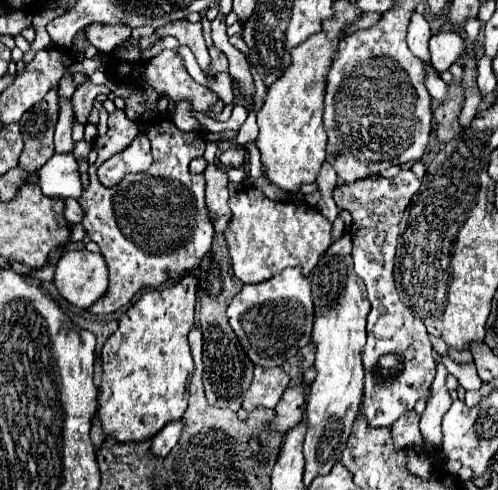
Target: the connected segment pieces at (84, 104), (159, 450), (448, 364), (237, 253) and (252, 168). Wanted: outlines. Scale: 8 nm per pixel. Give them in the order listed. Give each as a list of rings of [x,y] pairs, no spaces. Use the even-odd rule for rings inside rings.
[[[85,78],[83,84],[77,86],[73,98],[71,98],[71,104],[73,104],[73,112],[75,112],[75,118],[85,124],[85,118],[89,116],[89,112],[93,110],[93,102],[99,94],[108,95],[110,90],[107,90],[104,85],[91,84],[89,78]]]
[[[175,420],[175,422],[165,424],[163,430],[153,438],[153,446],[151,446],[153,454],[167,456],[171,452],[171,448],[179,442],[181,432],[183,432],[183,420]]]
[[[441,356],[441,364],[449,370],[451,376],[457,378],[459,386],[465,390],[479,390],[481,388],[481,378],[477,378],[477,372],[473,370],[473,364],[457,364],[449,356]]]
[[[245,186],[229,198],[231,218],[225,228],[225,242],[229,248],[235,276],[243,284],[257,284],[273,274],[279,274],[287,266],[301,266],[309,274],[319,262],[321,254],[333,244],[333,224],[307,204],[275,202],[261,190]]]
[[[247,144],[247,152],[249,152],[249,176],[251,176],[251,178],[259,178],[259,176],[261,176],[259,150],[257,150],[255,144]]]

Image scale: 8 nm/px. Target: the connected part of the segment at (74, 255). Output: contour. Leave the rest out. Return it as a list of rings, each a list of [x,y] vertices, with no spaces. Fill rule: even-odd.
[[[77,250],[65,252],[59,258],[53,284],[67,302],[79,308],[87,308],[105,294],[107,280],[109,274],[103,256]]]

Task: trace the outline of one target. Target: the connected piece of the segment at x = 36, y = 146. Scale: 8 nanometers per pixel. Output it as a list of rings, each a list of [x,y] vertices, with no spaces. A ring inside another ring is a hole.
[[[57,88],[49,90],[33,110],[27,110],[19,122],[23,136],[23,152],[19,156],[19,168],[35,174],[55,152],[53,152],[53,132],[59,118],[59,98]]]

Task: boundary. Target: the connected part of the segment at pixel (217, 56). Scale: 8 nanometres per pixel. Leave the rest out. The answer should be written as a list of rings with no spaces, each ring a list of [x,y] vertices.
[[[209,46],[209,54],[211,54],[211,68],[209,68],[209,75],[215,76],[218,73],[225,72],[228,66],[228,60],[219,52],[215,50],[215,46]]]

